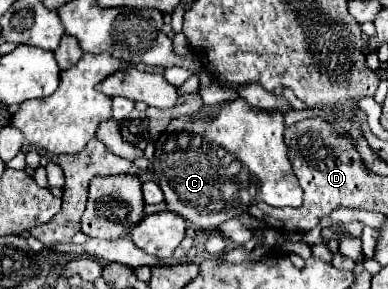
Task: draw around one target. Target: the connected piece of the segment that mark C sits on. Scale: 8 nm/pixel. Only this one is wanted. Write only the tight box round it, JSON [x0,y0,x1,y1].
[152,98,302,228]

